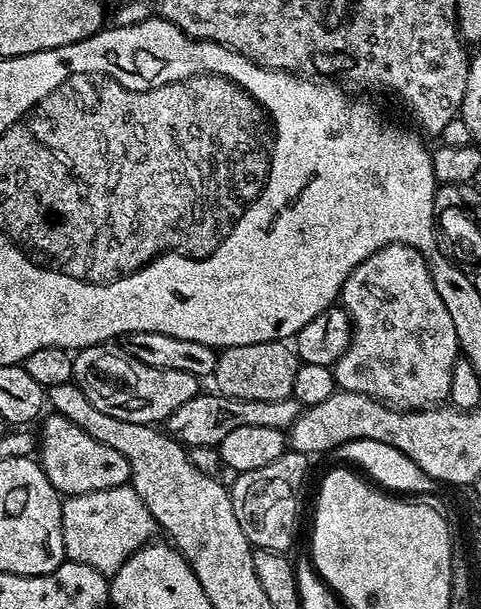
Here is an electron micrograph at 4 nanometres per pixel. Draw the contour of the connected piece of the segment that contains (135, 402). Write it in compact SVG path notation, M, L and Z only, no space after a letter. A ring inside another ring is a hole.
M109 342L92 344L90 348L82 348L74 355L72 383L77 384L83 394L87 394L95 410L103 410L103 414L111 414L111 418L123 418L123 422L154 426L160 425L168 416L175 414L179 406L191 402L191 398L199 394L199 378L195 374L143 366L143 362L131 358L120 347Z

